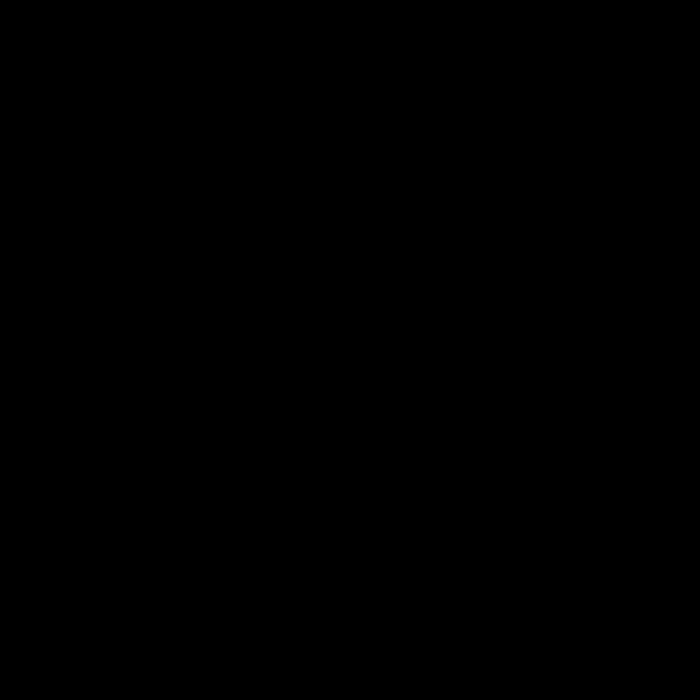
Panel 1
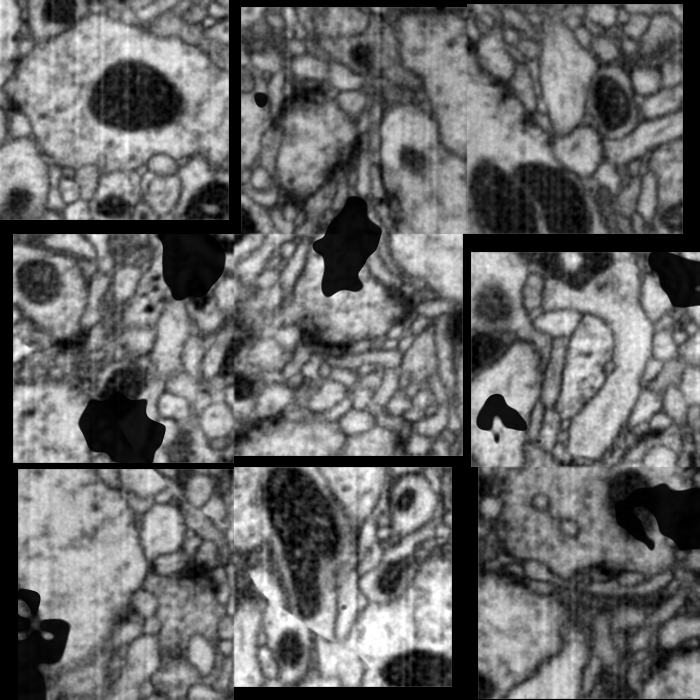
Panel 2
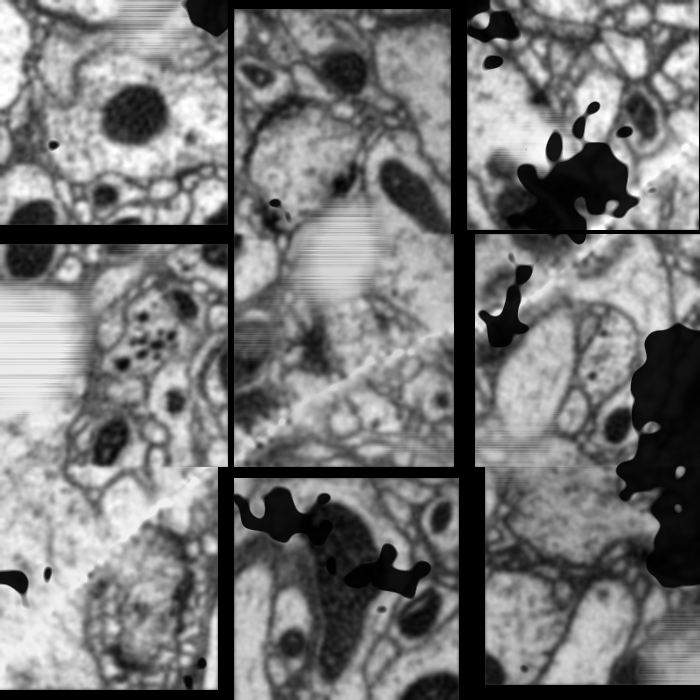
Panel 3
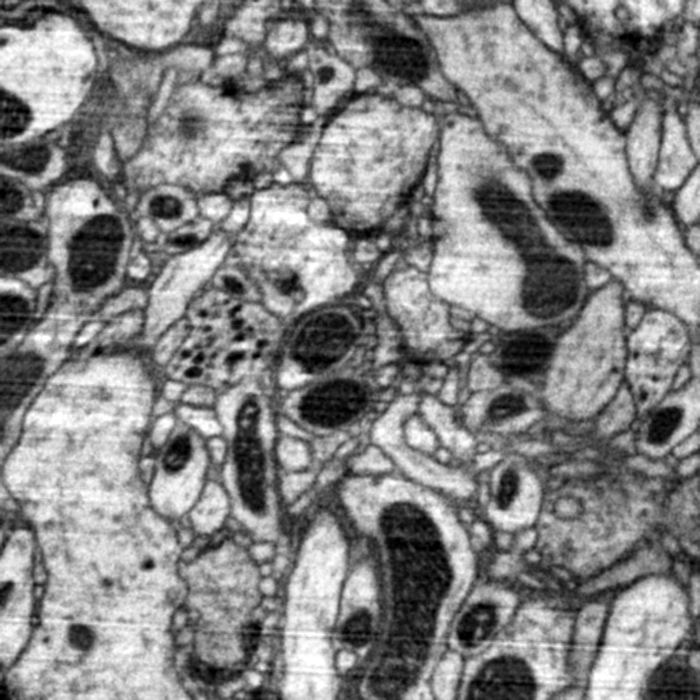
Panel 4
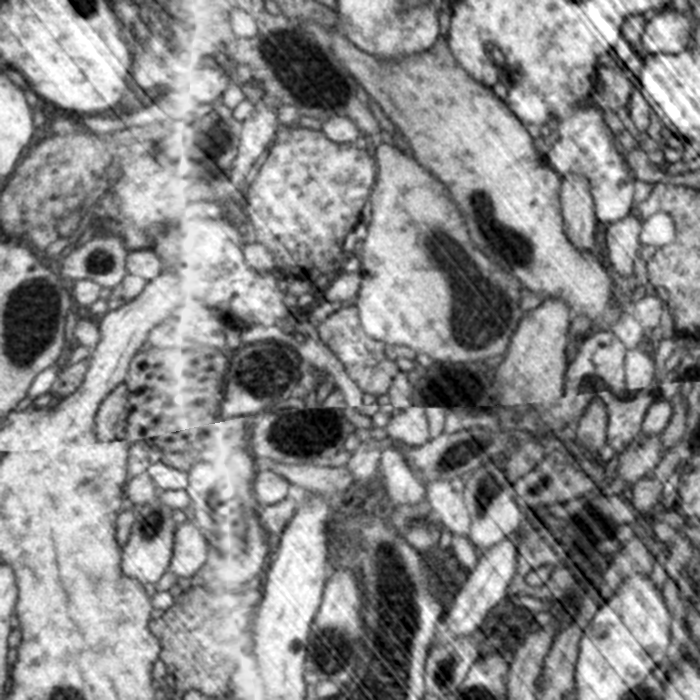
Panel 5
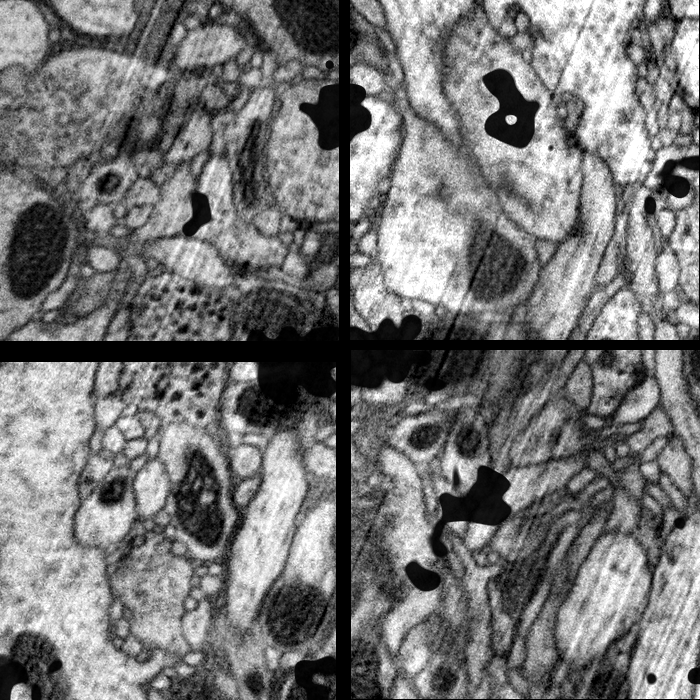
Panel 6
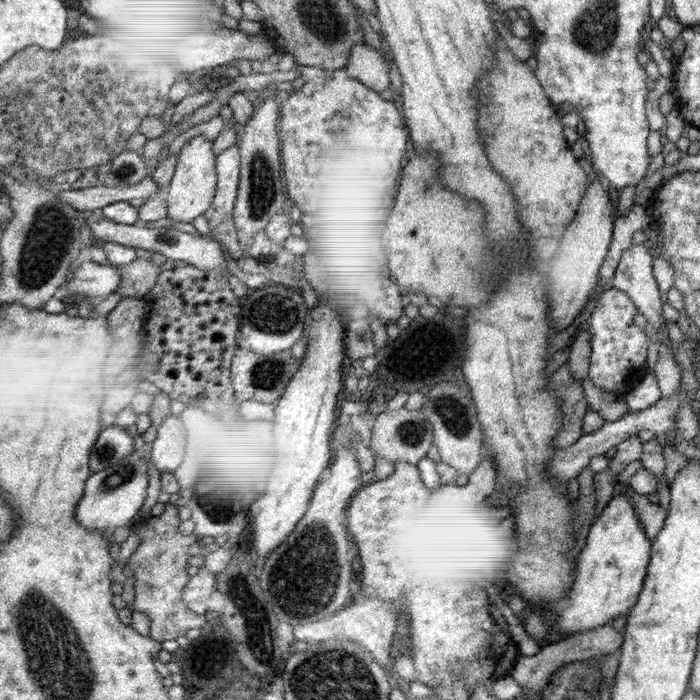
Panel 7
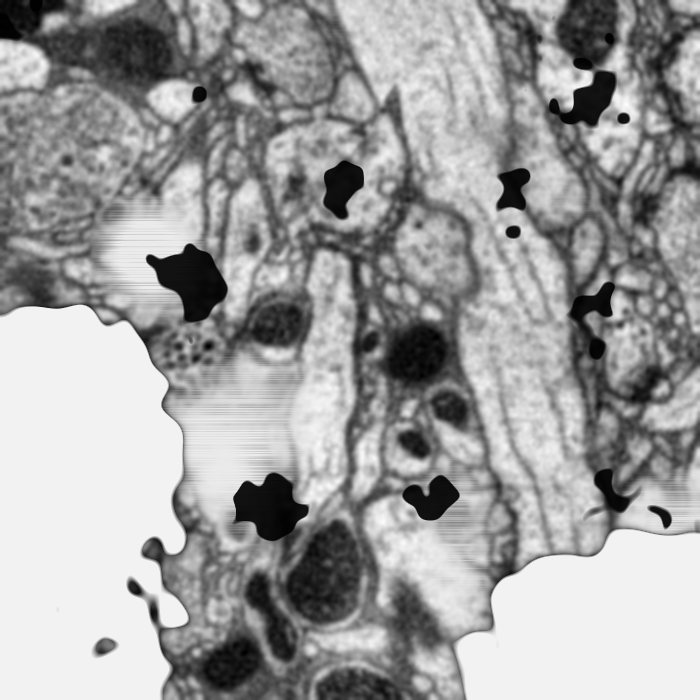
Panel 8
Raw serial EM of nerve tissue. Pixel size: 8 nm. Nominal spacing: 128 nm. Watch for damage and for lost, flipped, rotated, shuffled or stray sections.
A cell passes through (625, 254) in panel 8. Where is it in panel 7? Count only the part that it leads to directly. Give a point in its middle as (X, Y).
(639, 217)

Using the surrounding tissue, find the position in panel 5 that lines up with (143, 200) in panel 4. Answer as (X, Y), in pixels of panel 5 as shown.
(76, 259)

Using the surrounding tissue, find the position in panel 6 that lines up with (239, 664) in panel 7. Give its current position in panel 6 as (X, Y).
(236, 690)

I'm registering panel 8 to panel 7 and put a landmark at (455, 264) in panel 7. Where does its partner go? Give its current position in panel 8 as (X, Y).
(459, 270)

